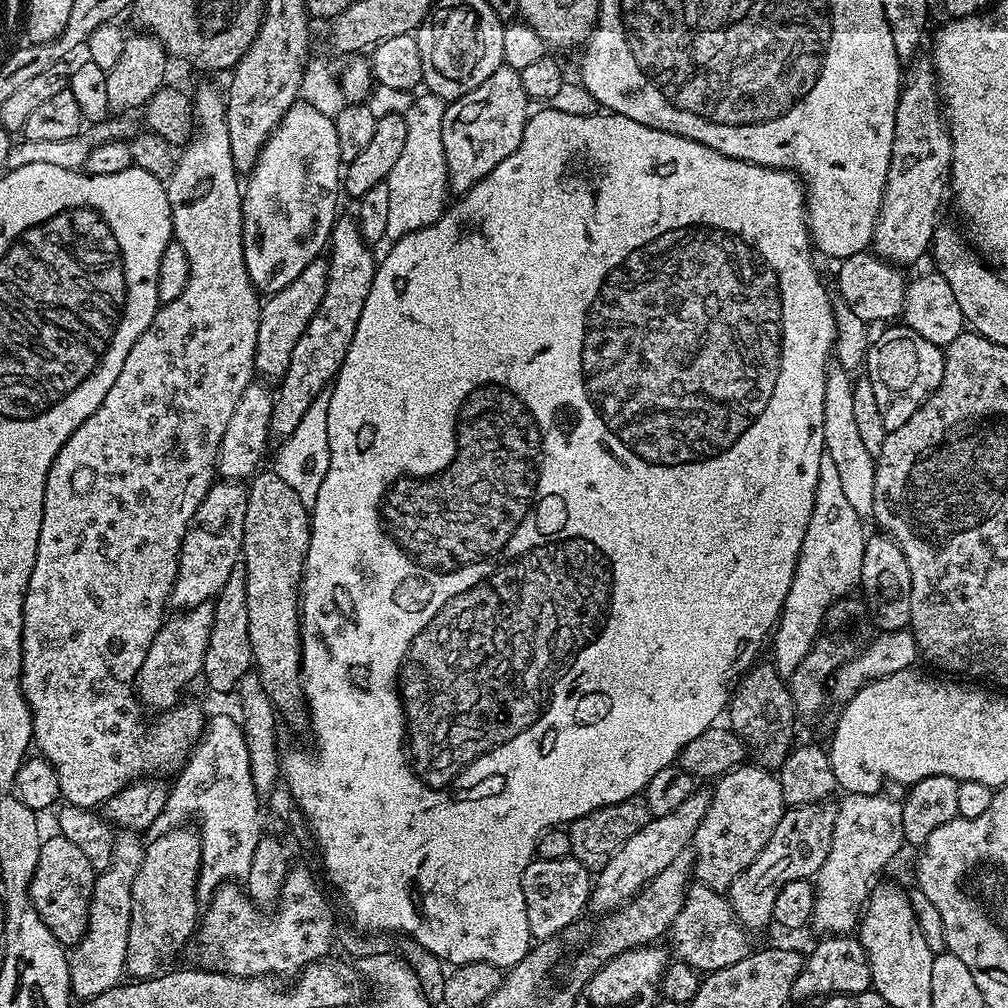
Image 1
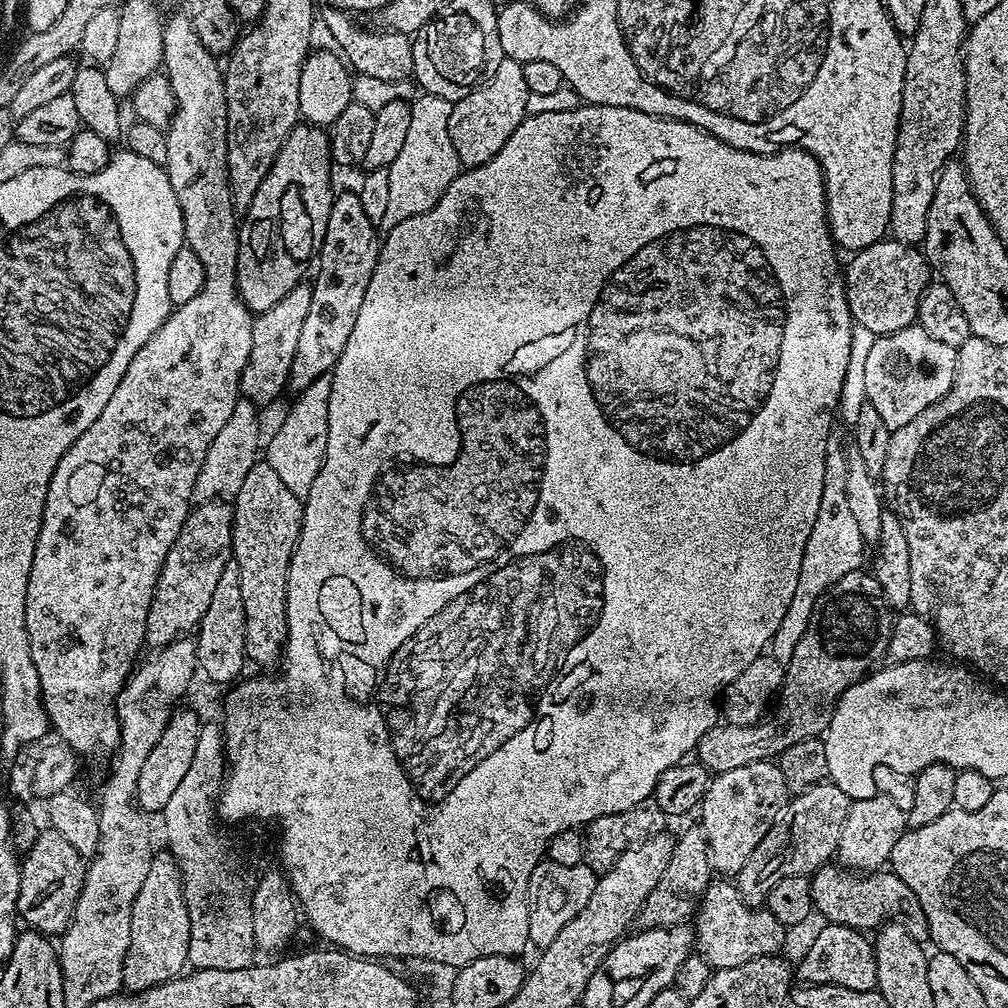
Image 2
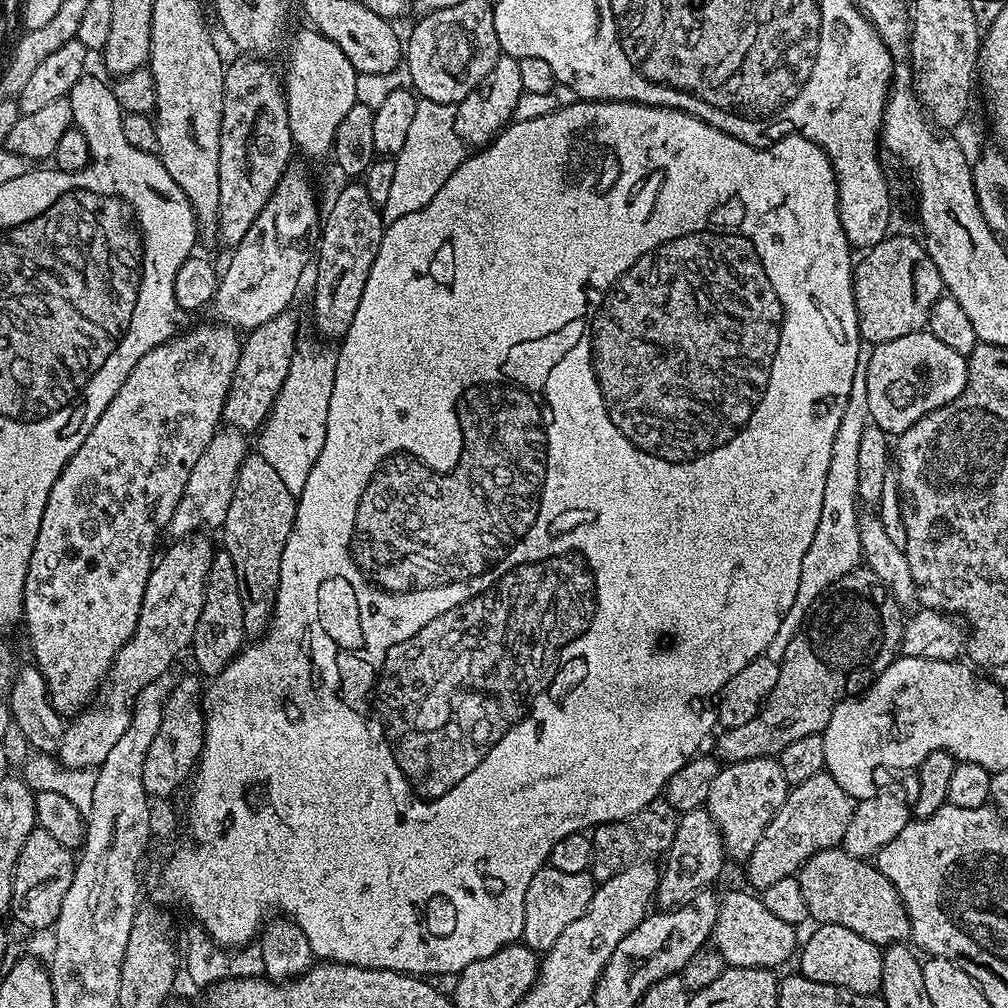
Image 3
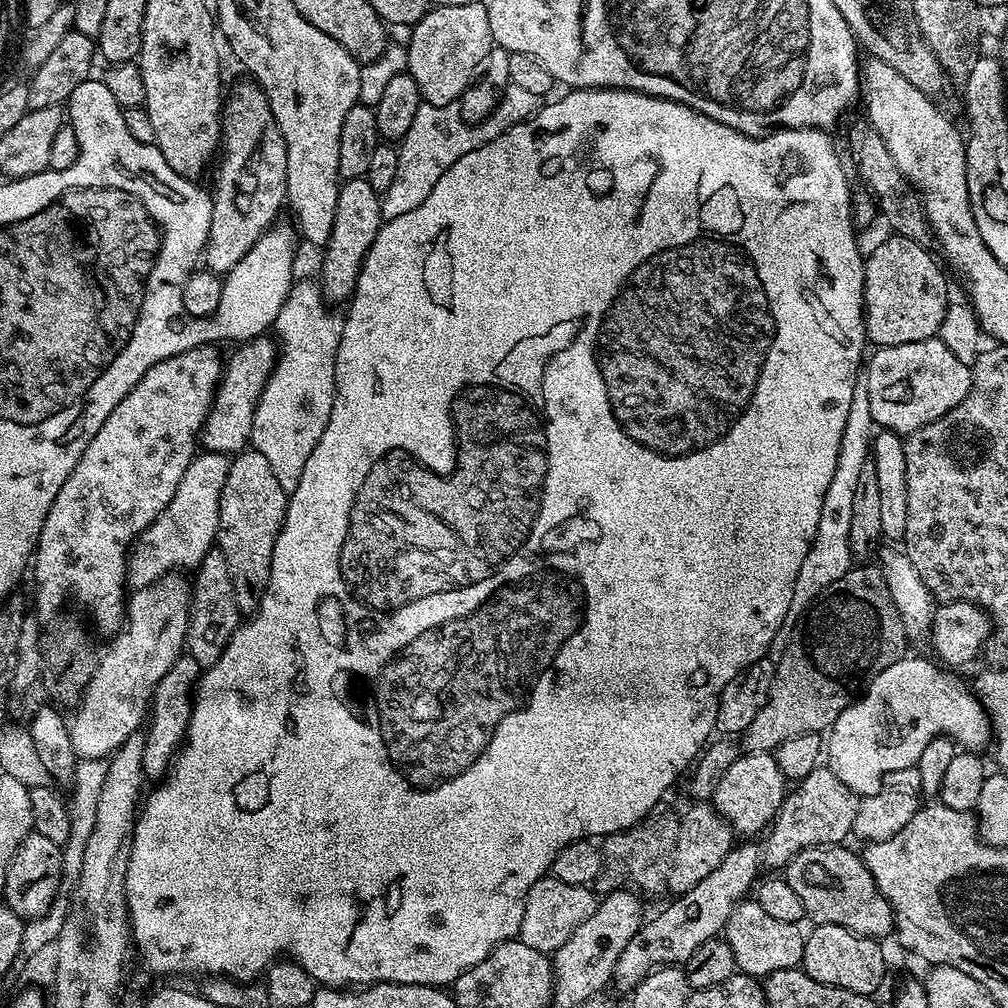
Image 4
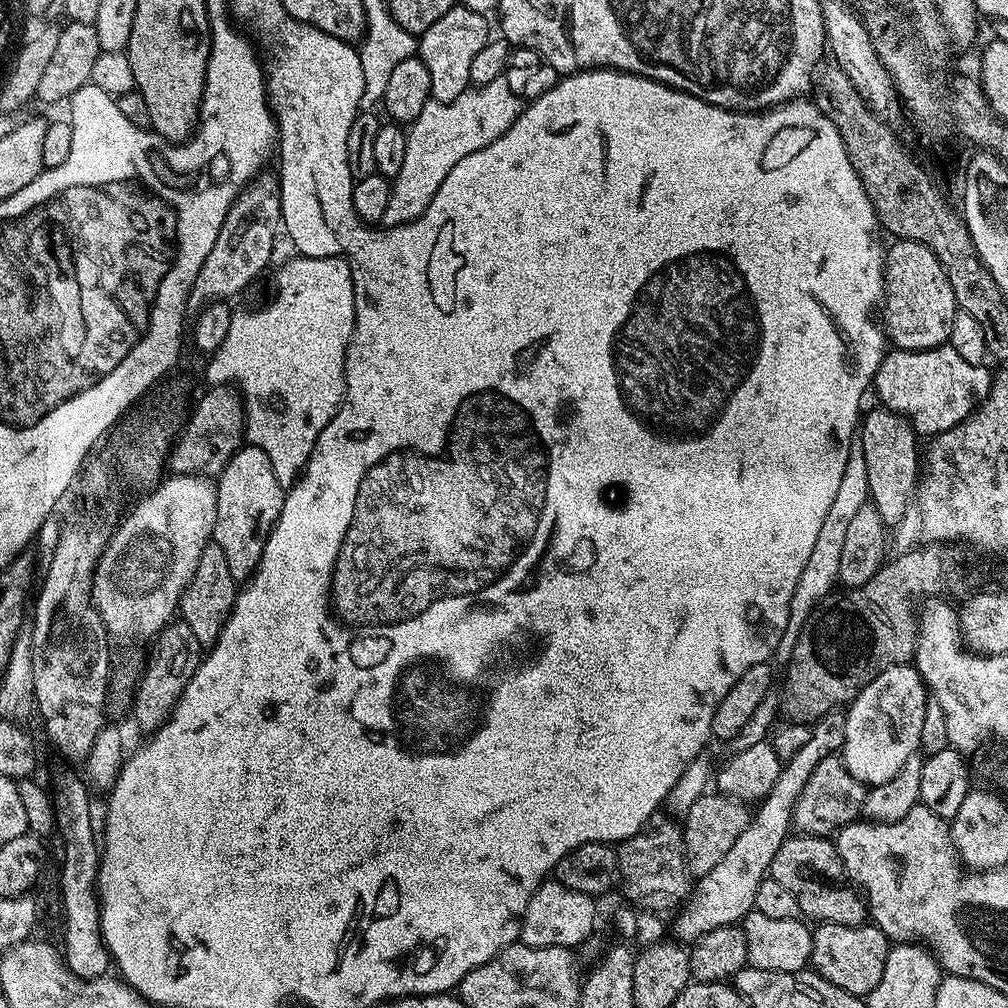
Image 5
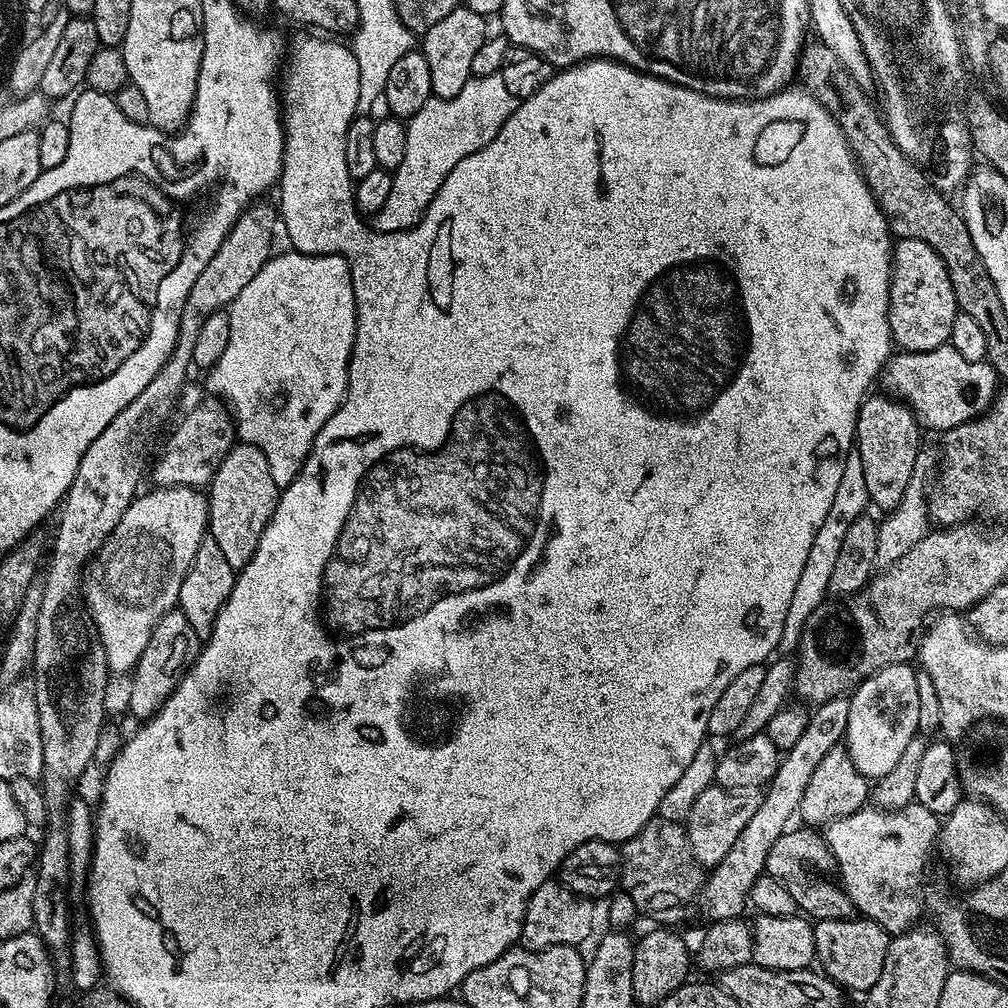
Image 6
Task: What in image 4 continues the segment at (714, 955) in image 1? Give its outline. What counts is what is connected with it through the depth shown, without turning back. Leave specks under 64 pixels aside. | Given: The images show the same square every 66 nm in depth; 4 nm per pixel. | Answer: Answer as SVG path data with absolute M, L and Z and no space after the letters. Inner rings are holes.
M745 898L733 908L722 936L734 950L736 967L743 975L763 978L774 970L801 967L806 932L800 924L781 922L771 914L766 914L755 899Z

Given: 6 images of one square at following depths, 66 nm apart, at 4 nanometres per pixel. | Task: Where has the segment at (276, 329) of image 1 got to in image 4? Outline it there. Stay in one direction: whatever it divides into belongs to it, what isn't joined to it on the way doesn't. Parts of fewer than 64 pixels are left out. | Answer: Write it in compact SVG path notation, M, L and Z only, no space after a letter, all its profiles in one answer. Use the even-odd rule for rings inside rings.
M271 335L254 337L241 343L236 349L237 352L229 360L227 357L223 365L220 387L216 390L212 409L208 411L204 428L200 431L199 443L209 452L235 454L249 447L254 426L254 410L258 406L262 390L276 369L278 344Z

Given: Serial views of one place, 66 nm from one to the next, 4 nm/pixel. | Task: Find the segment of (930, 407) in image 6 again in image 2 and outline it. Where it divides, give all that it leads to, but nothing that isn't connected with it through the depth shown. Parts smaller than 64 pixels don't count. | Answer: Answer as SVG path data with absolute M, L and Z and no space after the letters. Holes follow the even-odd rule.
M919 324L904 327L892 335L875 337L860 371L865 375L868 403L890 430L901 429L927 406L941 400L953 386L956 349L932 338Z

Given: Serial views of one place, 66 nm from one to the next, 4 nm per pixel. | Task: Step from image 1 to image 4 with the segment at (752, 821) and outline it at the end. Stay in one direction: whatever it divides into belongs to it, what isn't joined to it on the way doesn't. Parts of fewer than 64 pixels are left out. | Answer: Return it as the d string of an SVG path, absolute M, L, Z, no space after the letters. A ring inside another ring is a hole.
M744 752L726 770L711 803L717 812L732 825L733 833L744 838L756 838L775 820L786 795L786 781L772 752Z

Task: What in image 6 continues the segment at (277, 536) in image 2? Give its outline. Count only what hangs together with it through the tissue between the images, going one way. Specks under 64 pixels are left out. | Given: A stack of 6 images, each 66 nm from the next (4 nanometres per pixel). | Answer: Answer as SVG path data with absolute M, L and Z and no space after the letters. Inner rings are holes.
M240 442L226 454L226 458L222 458L218 470L212 475L212 483L206 488L208 532L210 538L218 542L232 569L245 568L254 558L258 542L280 501L281 491L270 475L266 454L262 454L258 446Z

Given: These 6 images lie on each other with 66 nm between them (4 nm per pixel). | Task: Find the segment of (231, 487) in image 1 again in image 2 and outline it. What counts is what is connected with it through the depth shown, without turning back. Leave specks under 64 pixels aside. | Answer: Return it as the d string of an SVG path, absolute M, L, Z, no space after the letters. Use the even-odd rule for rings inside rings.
M224 498L197 503L189 511L178 538L174 538L170 554L166 554L166 562L162 566L154 590L154 598L150 602L144 638L149 645L153 644L153 649L165 648L170 642L191 633L199 625L202 614L206 614L206 606L210 606L210 598L218 586L218 578L222 578L222 570L226 570L226 562L230 559L232 559L232 504Z

